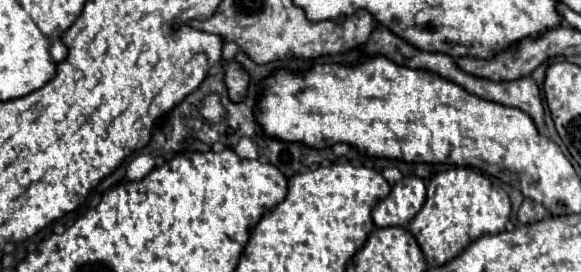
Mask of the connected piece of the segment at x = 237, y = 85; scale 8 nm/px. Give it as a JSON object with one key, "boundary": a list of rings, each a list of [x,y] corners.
{"boundary":[[[231,62],[227,66],[227,70],[225,70],[225,84],[229,88],[229,98],[233,102],[239,102],[239,100],[245,98],[249,76],[247,76],[247,72],[237,62]]]}

